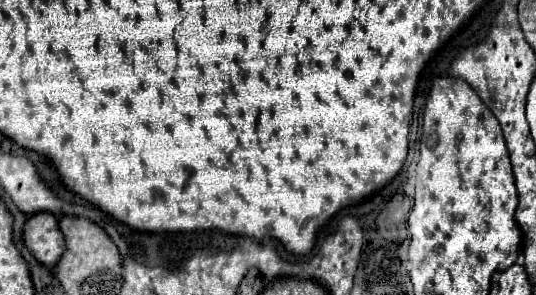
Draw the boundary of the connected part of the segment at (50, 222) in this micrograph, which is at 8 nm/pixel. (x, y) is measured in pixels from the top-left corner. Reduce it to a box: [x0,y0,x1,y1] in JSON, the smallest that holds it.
[24,213,66,269]

